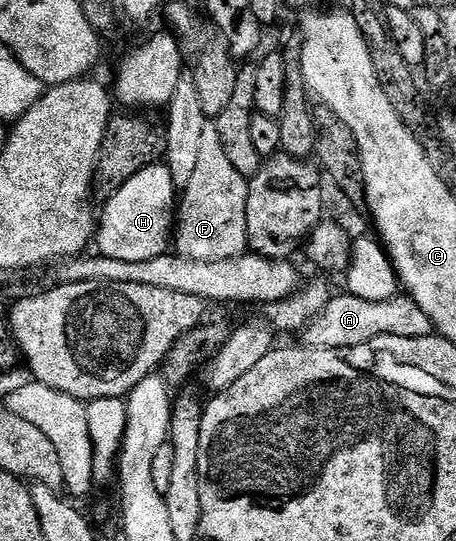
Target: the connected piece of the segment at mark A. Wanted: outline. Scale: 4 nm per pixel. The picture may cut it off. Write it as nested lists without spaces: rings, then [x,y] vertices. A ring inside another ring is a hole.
[[[349,294],[331,295],[328,306],[312,318],[310,325],[300,333],[301,343],[316,350],[344,350],[352,346],[364,346],[372,338],[395,336],[396,338],[424,338],[434,332],[434,323],[405,294],[397,294],[387,301],[368,301]]]

